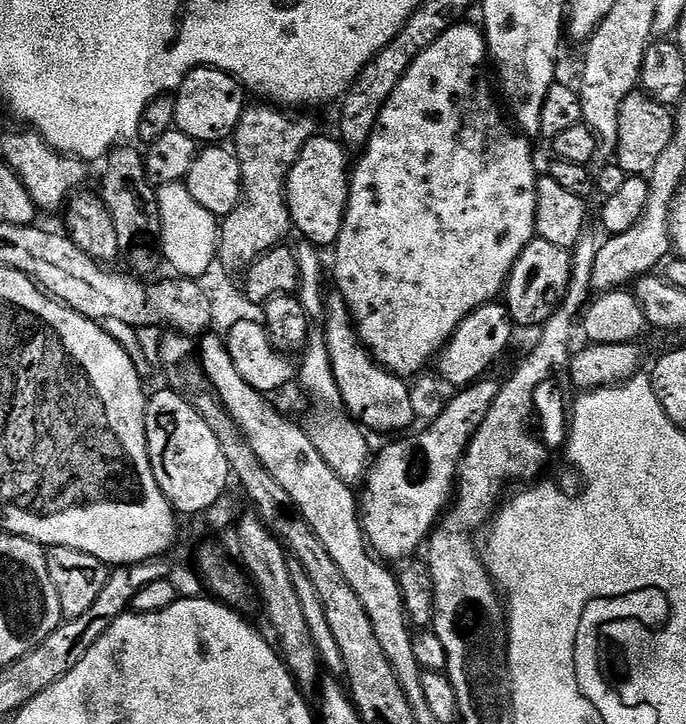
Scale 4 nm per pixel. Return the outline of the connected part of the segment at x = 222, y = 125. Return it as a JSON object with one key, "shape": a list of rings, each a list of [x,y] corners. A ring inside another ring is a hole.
{"shape":[[[193,68],[188,77],[175,89],[176,122],[174,127],[182,134],[194,138],[201,145],[216,146],[236,131],[246,107],[245,85],[221,68]]]}

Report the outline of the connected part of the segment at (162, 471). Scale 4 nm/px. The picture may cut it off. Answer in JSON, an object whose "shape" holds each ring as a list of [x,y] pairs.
{"shape":[[[163,391],[151,393],[148,396],[148,409],[146,410],[148,457],[152,463],[152,473],[164,497],[170,501],[177,513],[185,512],[185,517],[191,518],[205,512],[226,495],[229,491],[230,469],[226,462],[226,454],[222,454],[222,446],[218,442],[214,430],[210,430],[208,423],[177,392]]]}

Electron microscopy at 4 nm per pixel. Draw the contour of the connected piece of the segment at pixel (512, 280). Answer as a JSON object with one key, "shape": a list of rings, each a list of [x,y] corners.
{"shape":[[[539,238],[531,240],[514,262],[512,273],[506,281],[506,307],[513,325],[543,325],[558,307],[560,299],[568,289],[571,269],[572,257],[569,249],[559,248],[554,246],[554,242],[546,242]]]}

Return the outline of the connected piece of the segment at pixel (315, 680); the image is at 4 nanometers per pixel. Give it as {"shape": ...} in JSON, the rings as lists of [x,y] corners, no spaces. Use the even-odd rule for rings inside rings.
{"shape":[[[255,514],[241,515],[235,525],[235,532],[236,540],[240,543],[240,554],[244,558],[243,567],[255,591],[257,588],[261,598],[264,599],[264,616],[268,619],[269,626],[272,627],[271,635],[278,645],[280,657],[284,659],[288,672],[296,679],[301,694],[305,698],[315,697],[322,684],[322,675],[320,676],[322,665],[318,646],[314,646],[310,625],[306,622],[302,611],[302,601],[298,599],[298,593],[294,591],[294,582],[290,582],[290,566],[288,565],[290,557],[279,538],[272,535],[268,527],[261,522],[260,517]]]}

